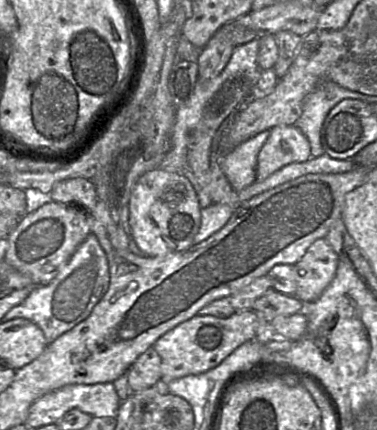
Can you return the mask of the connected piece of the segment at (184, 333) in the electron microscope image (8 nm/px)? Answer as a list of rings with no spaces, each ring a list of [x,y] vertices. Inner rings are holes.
[[[252,309],[236,311],[228,318],[197,314],[163,334],[154,343],[153,347],[161,358],[160,381],[169,383],[177,378],[206,372],[263,331],[274,331],[281,338],[298,341],[307,329],[307,322],[307,317],[303,313],[277,316],[271,321],[265,321]]]

